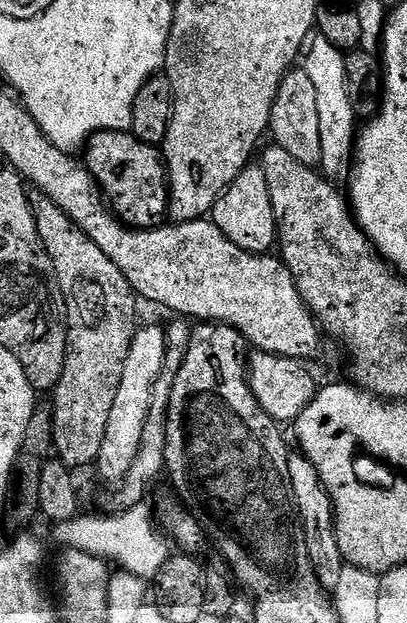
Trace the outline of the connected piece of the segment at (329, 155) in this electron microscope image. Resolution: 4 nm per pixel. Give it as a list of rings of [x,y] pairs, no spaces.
[[[314,35],[303,56],[301,68],[307,72],[311,84],[314,85],[318,106],[320,136],[320,171],[326,177],[336,178],[343,168],[348,167],[355,150],[357,135],[357,117],[345,85],[345,54],[333,46],[329,40]]]

